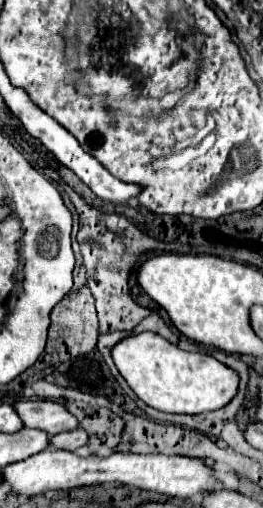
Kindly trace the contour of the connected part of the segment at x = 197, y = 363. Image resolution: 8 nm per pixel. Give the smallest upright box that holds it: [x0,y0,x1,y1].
[111,333,239,413]

